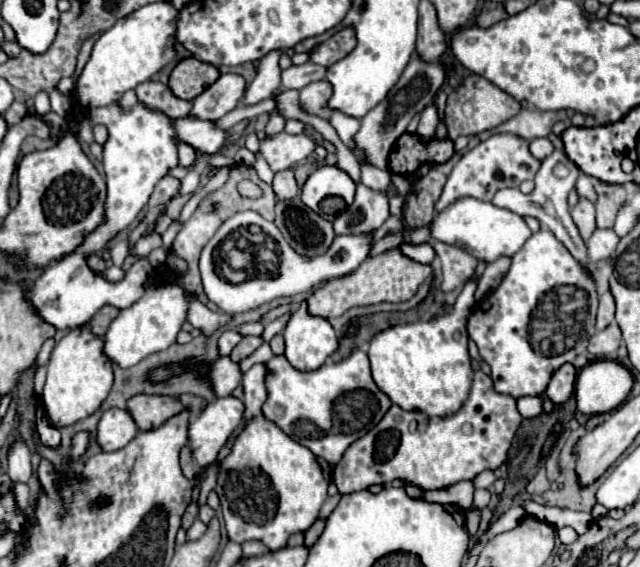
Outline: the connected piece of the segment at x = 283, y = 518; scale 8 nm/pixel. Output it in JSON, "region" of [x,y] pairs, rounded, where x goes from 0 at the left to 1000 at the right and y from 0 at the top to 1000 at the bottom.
{"region":[[[395,644],[380,658],[380,757],[367,771],[358,802],[342,817],[336,869],[345,884],[352,933],[358,954],[383,958],[402,951],[423,972],[448,961],[458,940],[480,937],[498,912],[498,898],[511,880],[511,848],[495,806],[445,767],[420,743],[408,718],[417,704],[411,679],[414,644]]]}

